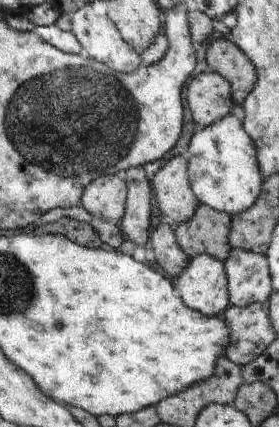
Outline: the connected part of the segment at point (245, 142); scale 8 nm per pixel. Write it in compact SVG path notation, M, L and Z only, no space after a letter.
M228 114L214 122L214 124L202 127L192 136L187 148L188 154L188 180L199 202L210 208L225 212L230 216L240 214L248 210L256 202L256 198L262 190L263 176L261 175L254 143L242 126L242 121L233 114Z

